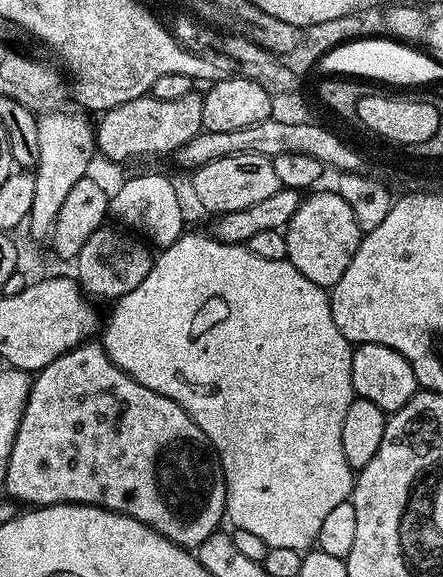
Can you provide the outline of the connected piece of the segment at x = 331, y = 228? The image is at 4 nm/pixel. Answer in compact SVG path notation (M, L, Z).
M314 190L314 195L306 194L302 198L299 209L295 209L295 217L283 228L287 241L287 258L307 281L315 281L315 285L332 289L343 277L347 265L351 265L351 257L357 252L363 234L355 221L355 213L351 213L347 201L339 197L336 190Z

